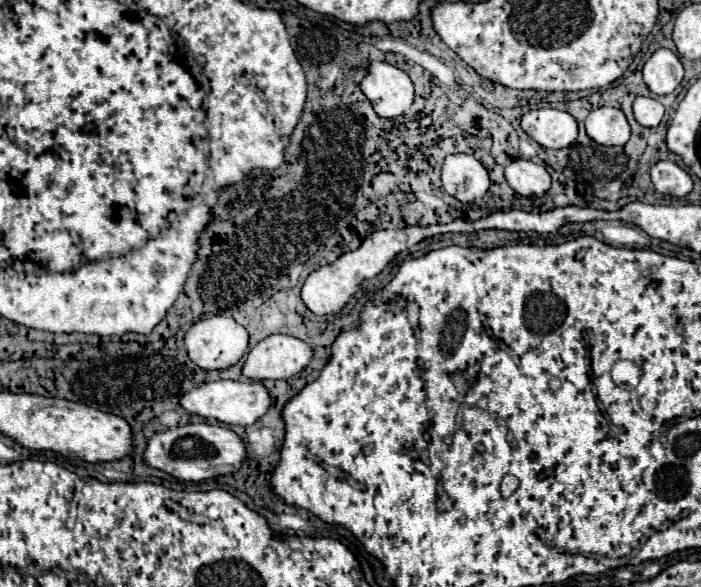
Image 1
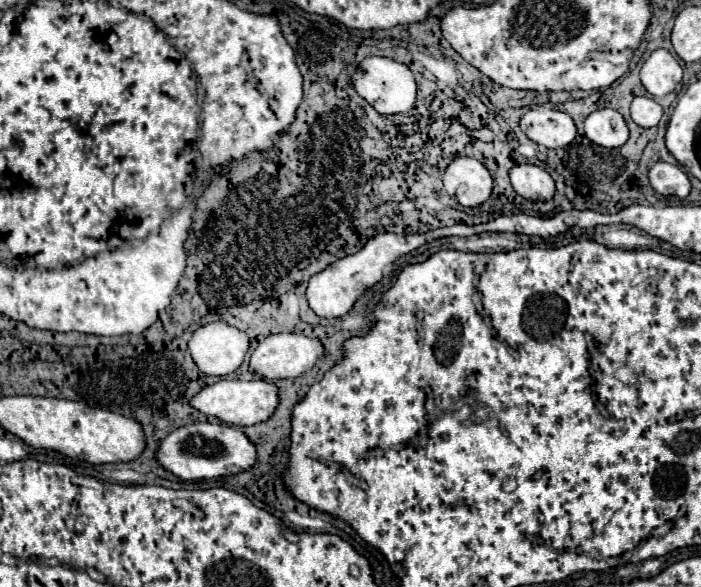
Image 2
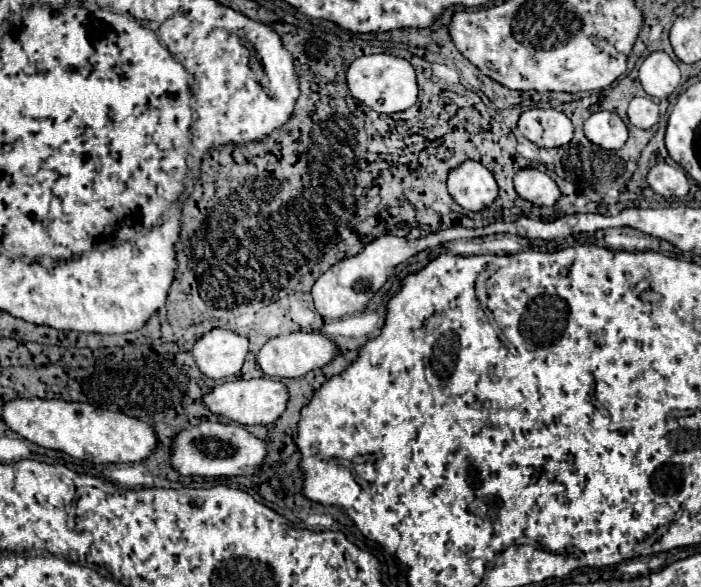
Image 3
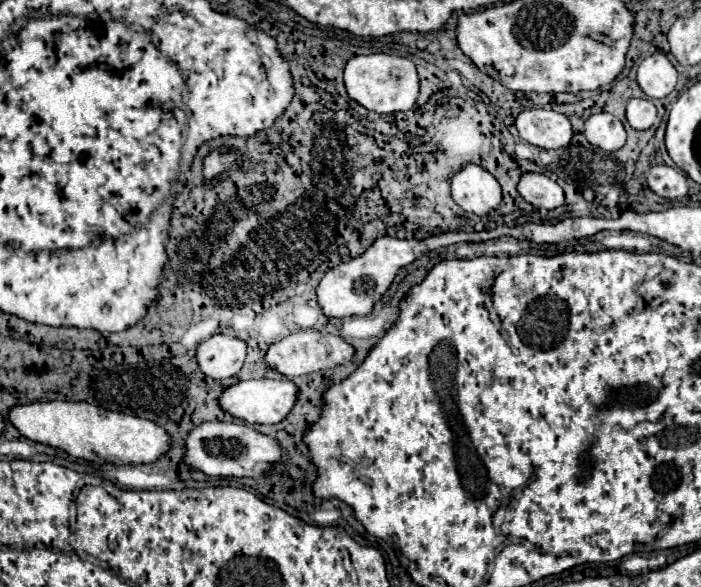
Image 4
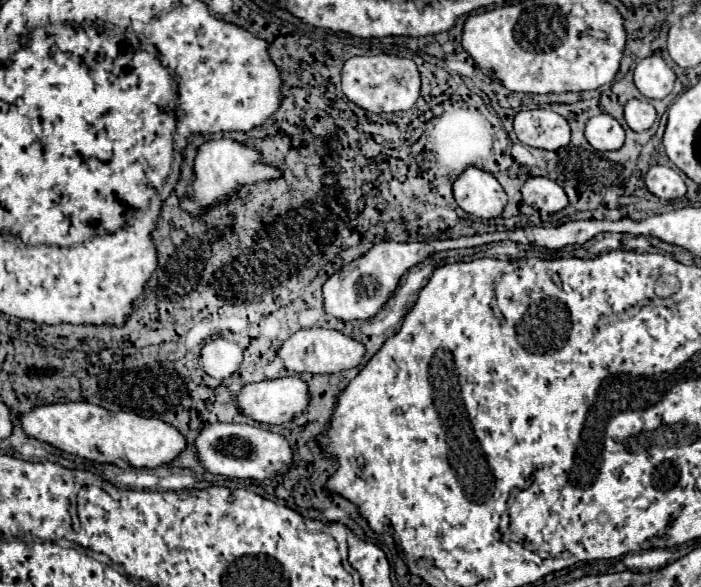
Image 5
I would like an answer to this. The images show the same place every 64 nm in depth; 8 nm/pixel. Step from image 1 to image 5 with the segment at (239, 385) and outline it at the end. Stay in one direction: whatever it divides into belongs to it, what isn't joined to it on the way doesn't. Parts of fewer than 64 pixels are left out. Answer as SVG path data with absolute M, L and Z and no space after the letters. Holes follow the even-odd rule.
M286 376L278 380L262 380L262 382L252 382L242 386L234 394L234 404L240 410L240 414L262 422L262 424L284 424L298 416L306 406L308 406L308 386L296 378L296 376Z

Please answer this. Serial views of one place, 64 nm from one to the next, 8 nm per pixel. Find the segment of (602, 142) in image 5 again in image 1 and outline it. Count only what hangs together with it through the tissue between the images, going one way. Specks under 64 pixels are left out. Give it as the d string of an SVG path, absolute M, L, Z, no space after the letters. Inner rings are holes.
M602 106L590 112L584 124L586 124L586 134L602 146L626 144L630 138L630 124L624 112L612 106Z

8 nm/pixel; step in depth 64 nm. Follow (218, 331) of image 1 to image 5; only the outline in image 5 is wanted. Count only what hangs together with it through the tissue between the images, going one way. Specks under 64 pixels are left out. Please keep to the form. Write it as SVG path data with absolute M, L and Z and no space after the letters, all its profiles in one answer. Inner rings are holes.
M216 338L208 344L204 344L204 348L200 350L200 360L202 360L202 368L208 376L228 378L240 368L242 354L244 354L244 350L236 342Z

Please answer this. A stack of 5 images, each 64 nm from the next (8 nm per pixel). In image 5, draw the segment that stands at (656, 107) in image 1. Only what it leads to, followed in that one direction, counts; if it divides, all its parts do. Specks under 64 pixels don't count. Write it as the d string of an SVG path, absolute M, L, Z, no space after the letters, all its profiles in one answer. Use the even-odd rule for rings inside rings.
M630 100L624 106L624 118L634 132L644 132L654 124L656 110L648 100Z

